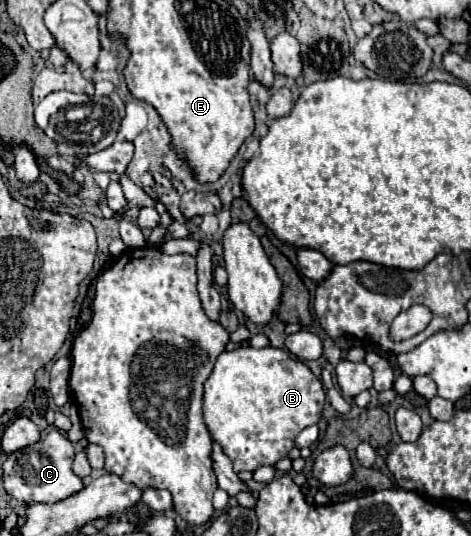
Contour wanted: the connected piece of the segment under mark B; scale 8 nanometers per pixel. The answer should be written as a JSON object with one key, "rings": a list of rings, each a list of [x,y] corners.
{"rings":[[[244,346],[244,348],[236,348],[232,352],[222,352],[218,356],[218,362],[210,374],[210,378],[204,382],[204,424],[210,432],[210,436],[222,446],[224,454],[234,462],[234,472],[242,472],[242,470],[250,470],[254,472],[256,468],[264,466],[264,464],[276,464],[280,458],[286,458],[288,452],[294,448],[294,438],[308,426],[312,424],[318,424],[320,416],[322,416],[322,406],[324,406],[324,400],[326,400],[326,394],[324,394],[324,388],[320,384],[320,380],[310,372],[310,368],[300,362],[298,358],[294,358],[292,354],[280,350],[280,348],[272,348],[272,346],[266,346],[266,348],[252,348],[252,346]]]}

